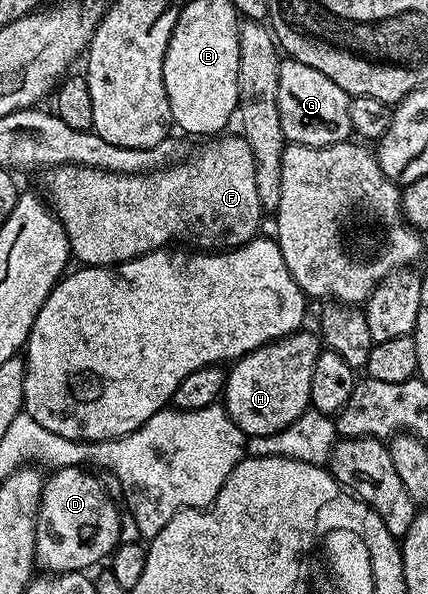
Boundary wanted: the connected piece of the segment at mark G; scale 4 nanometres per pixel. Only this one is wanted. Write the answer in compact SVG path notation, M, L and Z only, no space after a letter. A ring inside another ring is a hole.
M285 59L280 64L278 109L286 142L323 147L350 140L353 133L350 96L343 91L343 87L339 87L339 83L334 83L332 79L327 79L327 75L315 71L315 67L307 67L307 63Z

